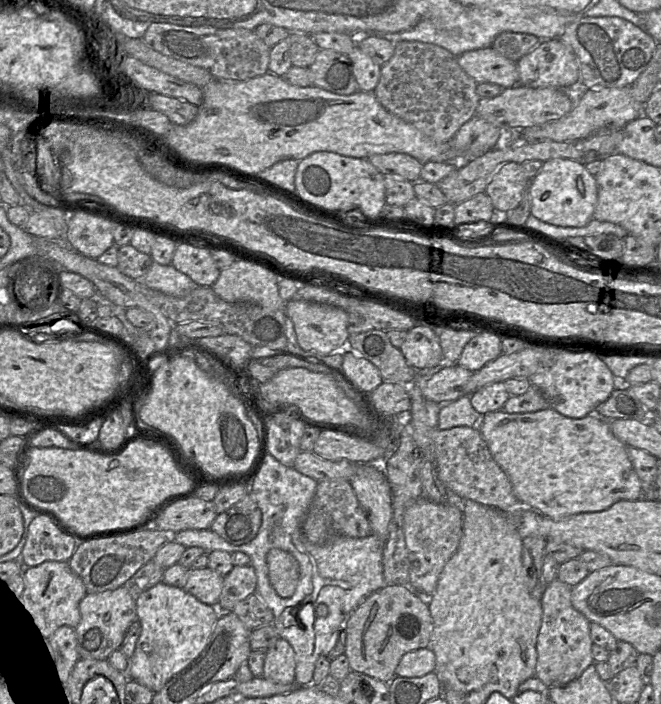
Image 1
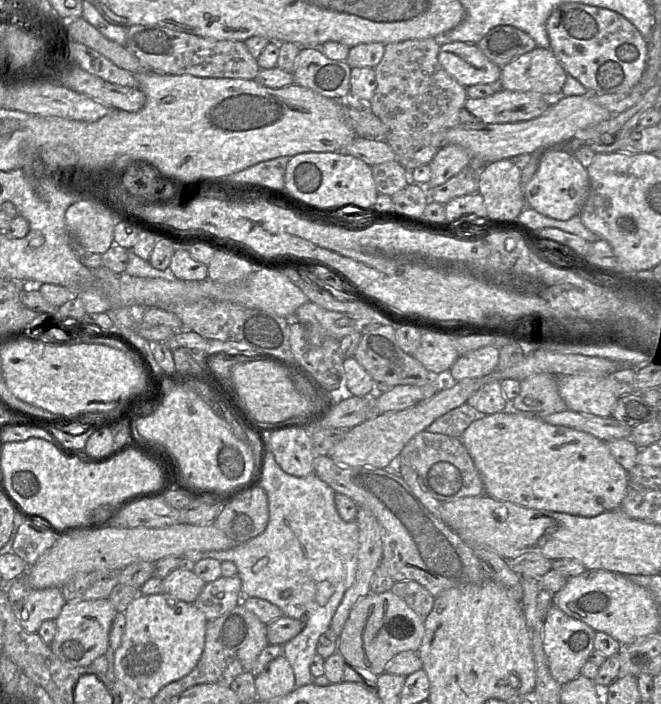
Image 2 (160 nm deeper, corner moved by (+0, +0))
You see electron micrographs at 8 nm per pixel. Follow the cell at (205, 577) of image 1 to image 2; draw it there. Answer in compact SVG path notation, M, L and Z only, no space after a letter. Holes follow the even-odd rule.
M180 568L170 572L162 583L163 593L187 603L194 603L206 584L193 571Z

